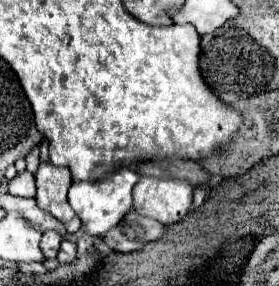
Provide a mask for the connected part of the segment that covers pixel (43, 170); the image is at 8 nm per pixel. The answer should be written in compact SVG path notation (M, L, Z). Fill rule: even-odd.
M40 142L40 166L36 172L36 202L38 206L52 214L54 218L62 220L70 234L80 230L80 218L70 208L66 200L66 192L72 184L72 176L68 168L54 166L48 158L48 142Z

